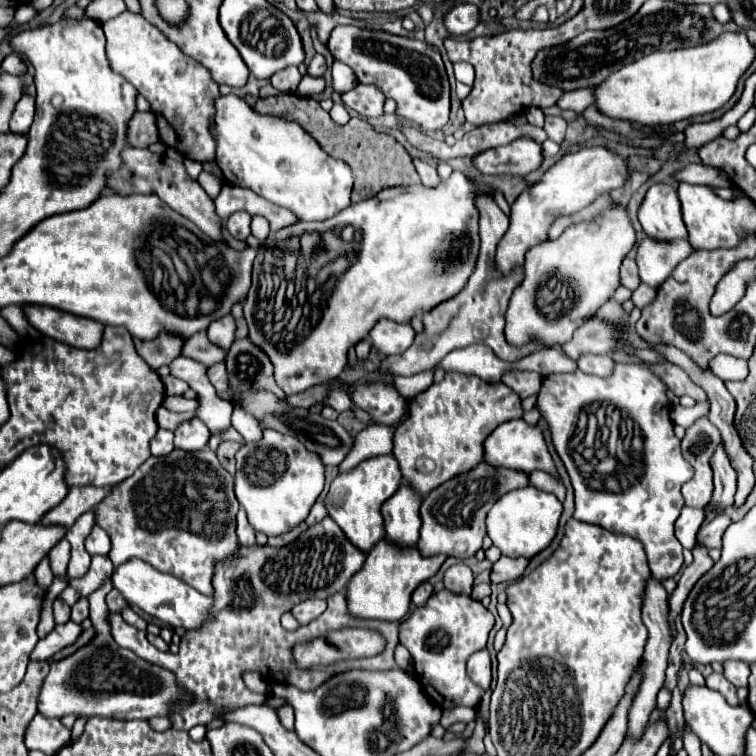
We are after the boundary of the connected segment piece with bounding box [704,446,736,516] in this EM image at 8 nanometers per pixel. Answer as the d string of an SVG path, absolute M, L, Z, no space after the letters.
M718 446L718 452L714 452L714 460L710 460L714 470L714 494L708 506L704 508L708 514L720 514L728 506L734 504L734 492L736 492L736 472L728 462L726 452L722 452L722 446Z

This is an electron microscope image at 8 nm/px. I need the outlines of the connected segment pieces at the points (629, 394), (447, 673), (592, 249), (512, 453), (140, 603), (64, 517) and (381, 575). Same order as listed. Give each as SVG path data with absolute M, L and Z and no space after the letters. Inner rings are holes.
M616 364L614 374L608 378L590 376L582 370L572 374L548 374L542 378L534 406L548 424L552 444L572 480L576 502L574 518L640 540L656 580L674 576L682 566L682 544L674 536L674 522L684 506L680 488L692 478L694 468L682 458L662 380L638 364ZM590 418L598 420L594 436L586 436ZM576 424L578 444L570 448Z
M446 590L434 594L426 606L416 608L406 620L400 622L400 642L408 648L424 692L442 708L454 706L476 708L484 690L478 688L466 674L466 660L472 652L486 646L488 634L494 626L494 616L478 600L458 596Z
M614 206L610 212L604 212L596 216L592 222L582 222L566 228L560 238L556 240L546 240L538 246L534 246L526 254L526 264L524 264L524 280L522 284L512 292L510 306L506 310L506 340L510 346L522 348L532 340L542 342L546 348L554 348L556 344L566 344L572 340L574 330L584 322L594 316L594 312L614 294L618 288L618 270L628 254L628 250L636 244L636 234L630 224L630 218L626 214L624 206Z
M516 418L516 420L508 420L504 424L500 424L484 442L484 462L494 466L494 468L510 468L510 470L520 470L520 472L534 472L534 470L542 470L548 472L552 476L556 474L554 462L548 454L548 446L544 442L542 430L538 426L528 426L524 420Z
M130 558L128 562L120 564L110 574L110 582L128 600L128 604L140 608L142 612L146 612L150 616L156 616L164 624L184 626L188 630L188 628L194 628L194 626L202 624L202 620L208 618L210 596L204 596L204 594L196 592L194 588L190 588L188 584L178 580L176 576L160 572L160 570L156 570L152 564L148 564L144 560Z
M78 486L78 488L70 488L70 492L66 494L66 498L52 508L50 512L46 512L42 516L42 524L50 526L64 526L70 528L70 524L74 524L74 520L84 514L94 510L94 506L110 492L110 488L96 488L96 486Z
M380 540L366 556L364 566L360 572L356 572L346 588L346 604L350 616L364 618L364 620L386 620L396 622L404 618L404 614L410 608L410 596L418 588L418 584L432 578L438 568L442 566L446 556L420 556L418 548L412 548L412 552L394 552L386 540Z

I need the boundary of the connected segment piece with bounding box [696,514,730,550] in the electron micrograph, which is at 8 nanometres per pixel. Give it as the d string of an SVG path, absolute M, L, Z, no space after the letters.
M726 514L716 516L712 522L702 524L696 542L702 544L706 550L710 550L710 548L722 548L722 534L728 528L728 524L730 524L730 518Z

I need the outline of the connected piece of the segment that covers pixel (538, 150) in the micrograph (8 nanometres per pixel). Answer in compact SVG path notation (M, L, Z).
M520 136L514 142L480 152L474 158L474 166L482 174L510 174L528 176L542 166L542 144L530 136Z

